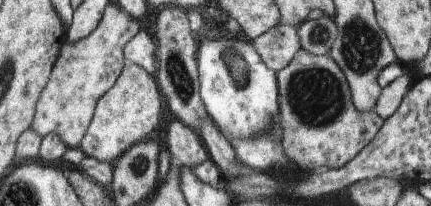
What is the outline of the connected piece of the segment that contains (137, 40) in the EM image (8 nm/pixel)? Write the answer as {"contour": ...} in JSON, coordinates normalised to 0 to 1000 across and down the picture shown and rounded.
{"contour":[[[325,146],[290,214],[285,257],[292,301],[318,311],[360,369],[364,345],[360,243],[357,180]]]}

